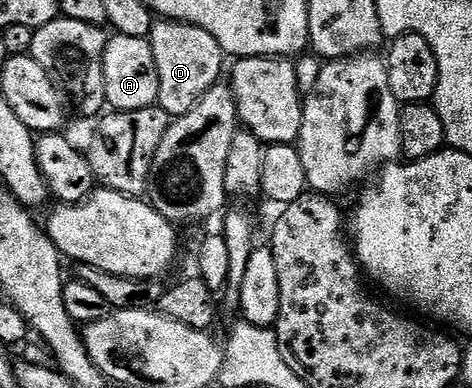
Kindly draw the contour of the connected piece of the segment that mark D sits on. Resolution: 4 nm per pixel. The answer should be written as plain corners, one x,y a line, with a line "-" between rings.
171,20
157,21
147,40
152,46
152,63
156,69
158,84
156,101
159,109
173,119
180,118
190,112
190,108
194,108
194,104
207,90
221,81
220,46
205,30

